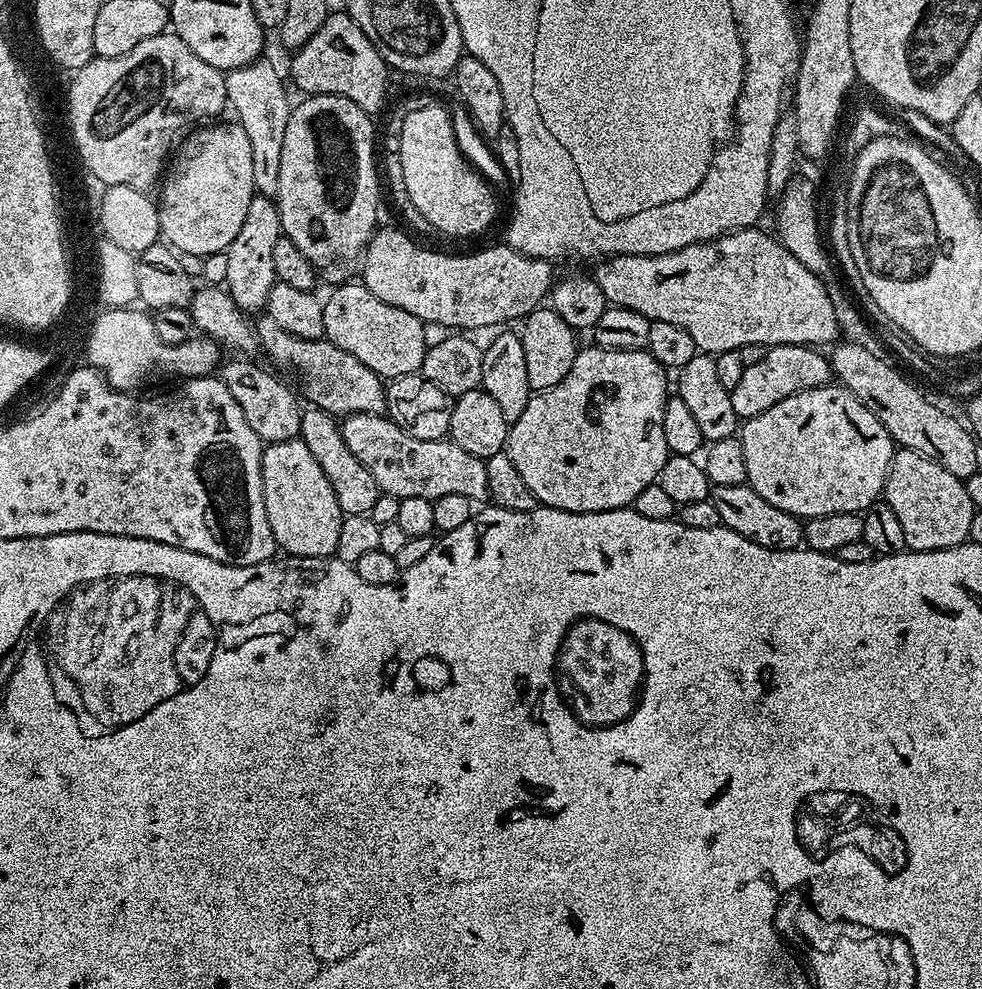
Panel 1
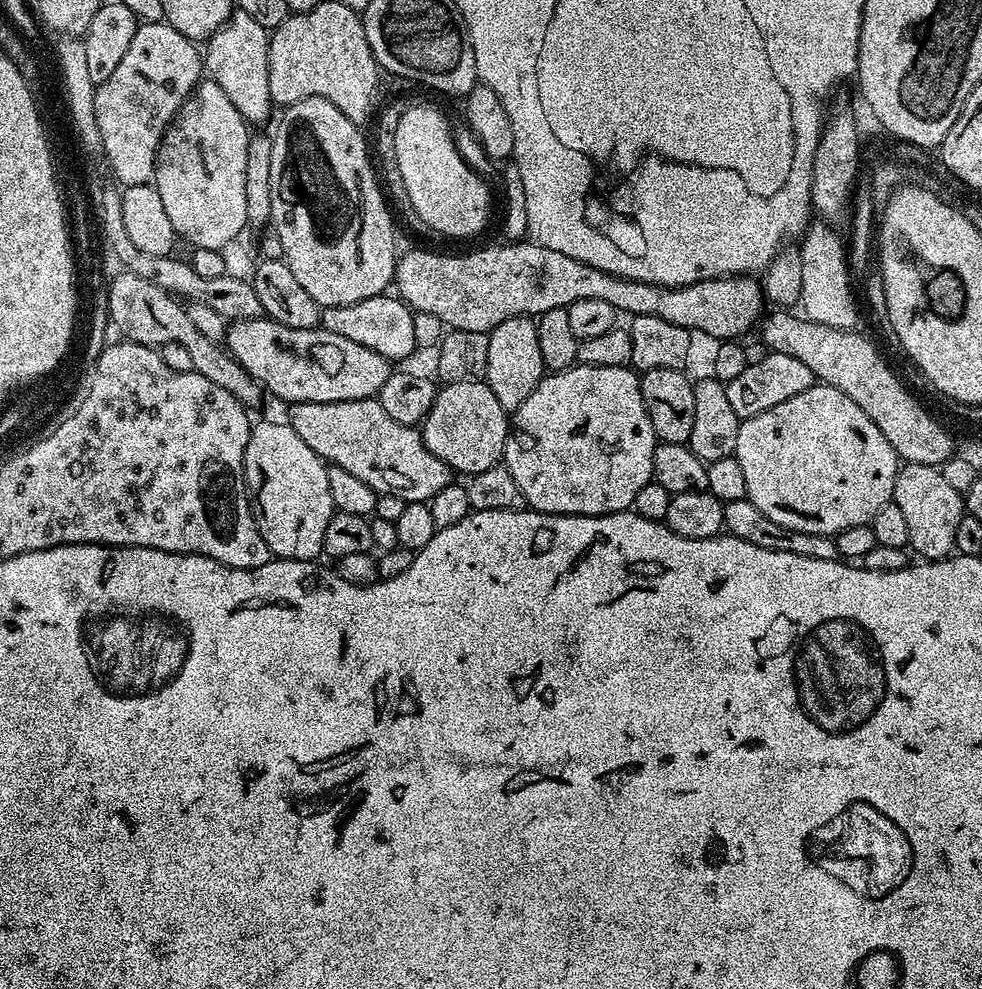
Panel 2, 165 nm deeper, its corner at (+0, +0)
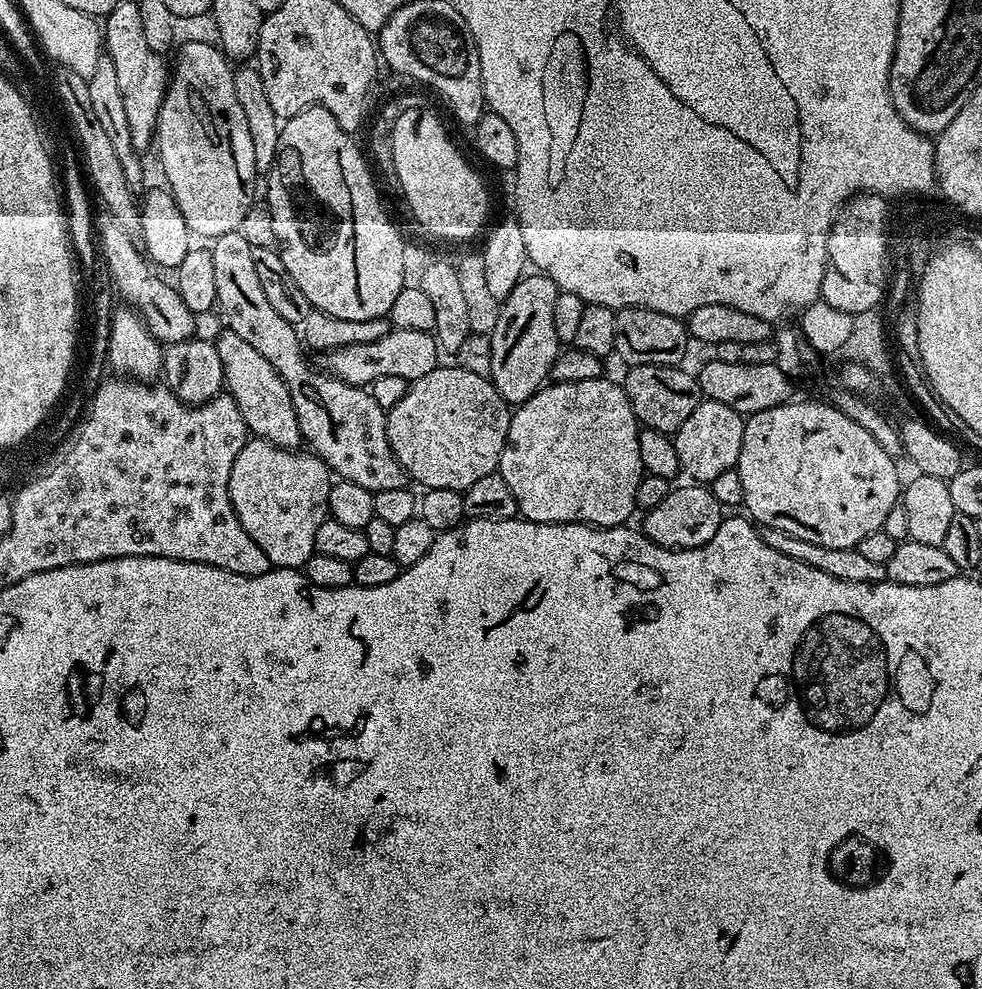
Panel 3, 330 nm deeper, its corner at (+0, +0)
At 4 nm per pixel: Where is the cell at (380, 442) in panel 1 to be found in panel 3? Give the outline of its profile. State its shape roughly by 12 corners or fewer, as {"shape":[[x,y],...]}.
{"shape":[[211,241],[224,324],[286,382],[303,443],[366,491],[408,473],[371,391],[315,372],[250,242]]}

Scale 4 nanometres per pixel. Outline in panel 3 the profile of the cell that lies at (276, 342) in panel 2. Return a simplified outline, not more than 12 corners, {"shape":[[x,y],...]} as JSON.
{"shape":[[392,328],[378,342],[333,348],[342,382],[410,382],[437,368],[433,333]]}

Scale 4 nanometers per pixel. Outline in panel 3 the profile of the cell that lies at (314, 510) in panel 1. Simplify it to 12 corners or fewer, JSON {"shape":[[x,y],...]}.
{"shape":[[252,438],[228,493],[269,565],[300,570],[328,516],[328,468]]}

